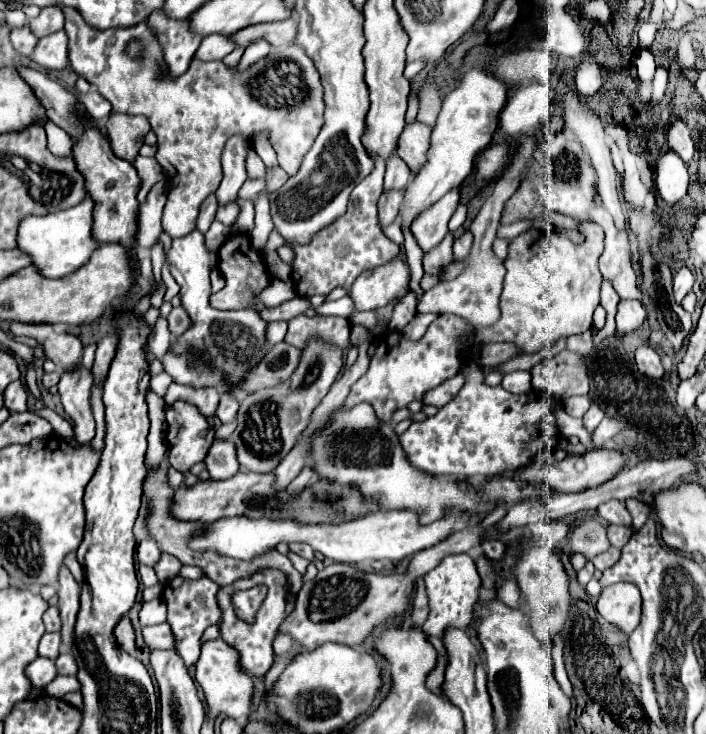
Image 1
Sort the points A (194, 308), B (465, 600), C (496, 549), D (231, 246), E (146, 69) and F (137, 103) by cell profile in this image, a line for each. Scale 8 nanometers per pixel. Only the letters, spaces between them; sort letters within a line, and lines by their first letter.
A
B
C
D
E F

